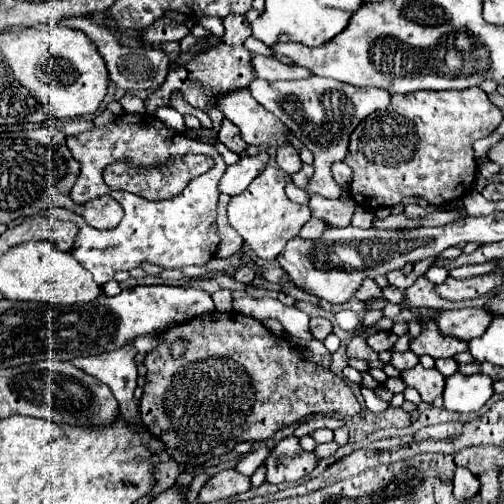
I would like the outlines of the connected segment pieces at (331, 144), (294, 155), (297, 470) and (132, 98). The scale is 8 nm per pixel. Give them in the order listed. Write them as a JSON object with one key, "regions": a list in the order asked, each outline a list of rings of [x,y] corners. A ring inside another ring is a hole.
{"regions":[[[[311,76],[305,80],[289,80],[289,82],[265,82],[261,78],[249,84],[249,92],[253,98],[273,112],[313,154],[315,154],[315,176],[311,178],[311,192],[317,192],[325,198],[339,198],[343,188],[331,176],[331,164],[335,160],[343,160],[349,146],[349,136],[355,126],[375,110],[385,110],[389,106],[389,92],[381,88],[357,88],[349,84],[341,84],[337,80]],[[285,102],[295,102],[297,110],[303,114],[303,120],[293,120],[285,110]]],[[[283,146],[277,150],[277,164],[281,170],[285,170],[287,174],[295,174],[301,170],[301,158],[299,152],[293,146]]],[[[287,436],[271,448],[271,454],[263,462],[263,466],[267,468],[265,480],[269,484],[297,482],[307,476],[315,468],[315,464],[315,454],[305,452],[295,436]]],[[[127,92],[119,102],[121,102],[121,106],[125,108],[125,112],[131,112],[131,114],[143,114],[143,100],[141,100],[137,94]]]]}

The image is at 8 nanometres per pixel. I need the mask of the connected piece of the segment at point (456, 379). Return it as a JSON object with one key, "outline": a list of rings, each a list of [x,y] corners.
{"outline":[[[455,372],[445,380],[443,406],[451,412],[477,412],[493,396],[491,384],[493,380],[485,374],[463,376],[461,372]]]}

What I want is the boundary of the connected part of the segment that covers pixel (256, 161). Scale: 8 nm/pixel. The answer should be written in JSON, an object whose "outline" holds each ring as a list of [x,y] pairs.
{"outline":[[[257,154],[257,156],[241,158],[237,164],[227,166],[225,174],[219,180],[219,192],[229,196],[241,194],[253,182],[259,170],[265,168],[265,162],[267,162],[267,154]]]}

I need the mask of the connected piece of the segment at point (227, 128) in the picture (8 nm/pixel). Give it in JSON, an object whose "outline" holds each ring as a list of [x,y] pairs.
{"outline":[[[223,120],[223,122],[221,122],[221,130],[219,130],[217,138],[219,138],[231,152],[235,152],[235,154],[243,154],[245,148],[247,148],[247,144],[241,140],[241,134],[237,132],[237,126],[235,126],[233,122],[229,122],[229,120]]]}

